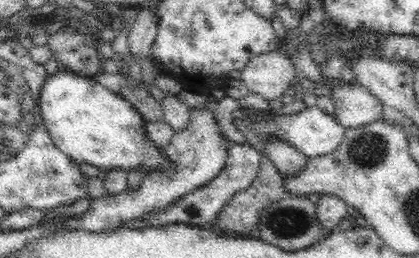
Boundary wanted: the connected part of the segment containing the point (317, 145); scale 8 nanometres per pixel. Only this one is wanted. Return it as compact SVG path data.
M317 106L306 108L291 115L276 115L273 122L252 122L246 116L244 108L235 110L231 116L246 133L258 133L262 139L271 135L287 139L293 147L297 148L307 158L333 153L333 150L337 150L337 147L343 142L346 131L346 128L339 123L334 115L325 113Z

